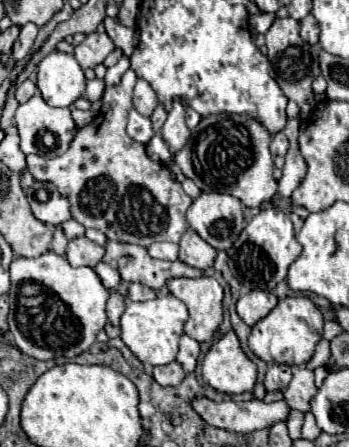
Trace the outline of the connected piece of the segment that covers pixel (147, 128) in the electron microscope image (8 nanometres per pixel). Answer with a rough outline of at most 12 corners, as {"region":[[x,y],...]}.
{"region":[[129,112],[127,134],[147,144],[155,130],[151,118]]}

